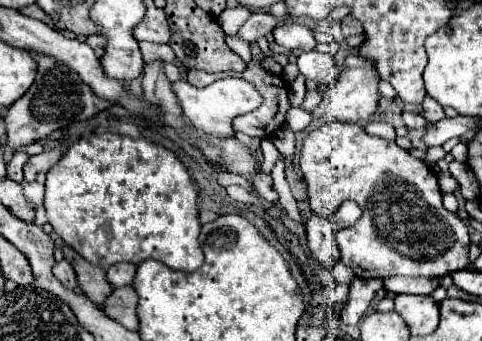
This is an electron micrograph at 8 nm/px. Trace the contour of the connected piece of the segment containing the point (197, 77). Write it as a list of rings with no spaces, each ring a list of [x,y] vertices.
[[[190,71],[190,73],[188,73],[188,79],[190,79],[190,83],[196,85],[196,87],[206,87],[206,85],[210,85],[210,83],[214,83],[214,81],[228,76],[229,73],[233,72],[211,74],[206,73],[206,71]]]

